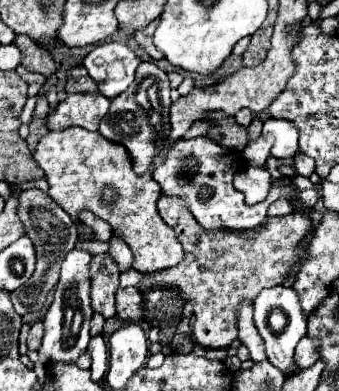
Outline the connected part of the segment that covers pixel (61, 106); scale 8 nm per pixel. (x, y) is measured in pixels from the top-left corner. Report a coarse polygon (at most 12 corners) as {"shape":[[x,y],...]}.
{"shape":[[68,94],[46,116],[48,130],[98,131],[110,100]]}

